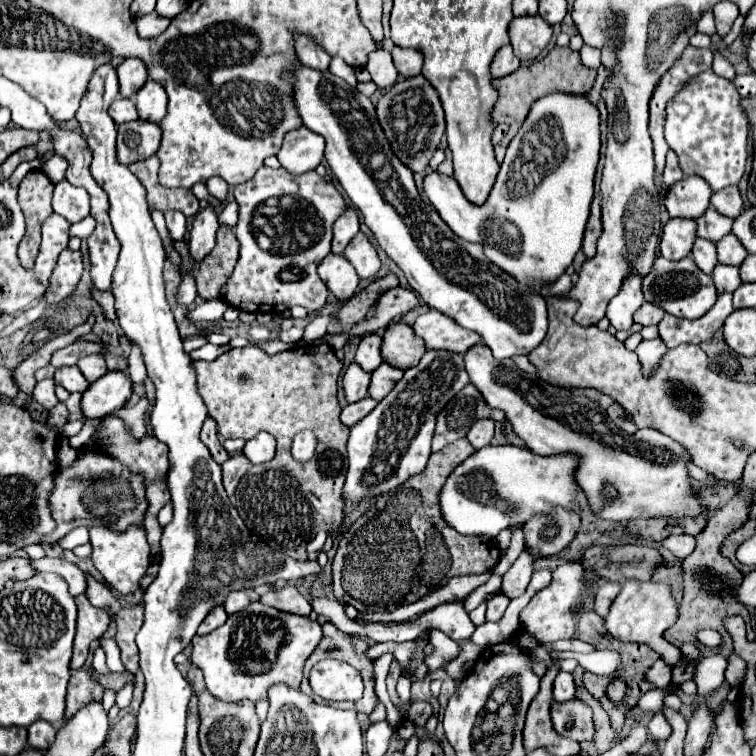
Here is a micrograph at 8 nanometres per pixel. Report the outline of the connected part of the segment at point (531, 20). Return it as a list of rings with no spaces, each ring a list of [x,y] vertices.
[[[541,16],[513,18],[509,38],[519,60],[535,60],[551,40],[551,26]]]

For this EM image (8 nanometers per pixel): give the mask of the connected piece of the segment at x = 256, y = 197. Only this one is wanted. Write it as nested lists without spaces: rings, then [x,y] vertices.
[[[261,166],[251,180],[235,186],[235,200],[239,204],[239,222],[235,226],[235,234],[241,244],[241,250],[233,274],[223,288],[223,300],[229,306],[245,312],[281,314],[293,306],[303,306],[309,312],[321,310],[329,290],[321,282],[317,266],[331,252],[331,226],[345,210],[345,200],[335,190],[335,186],[323,182],[323,178],[315,170],[305,172],[301,176],[293,176],[285,172],[285,168],[273,170]]]

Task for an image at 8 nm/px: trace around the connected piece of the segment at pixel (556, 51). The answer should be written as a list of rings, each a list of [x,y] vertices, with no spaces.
[[[555,46],[547,56],[545,60],[535,60],[531,64],[523,64],[519,70],[515,70],[513,74],[507,74],[505,78],[493,78],[491,84],[493,88],[499,92],[499,100],[495,102],[495,108],[491,112],[491,118],[495,124],[507,124],[509,130],[507,134],[503,136],[501,144],[495,146],[495,156],[497,156],[497,162],[501,164],[503,162],[503,156],[505,156],[505,148],[507,144],[511,142],[511,138],[517,134],[517,130],[521,128],[523,120],[527,118],[527,112],[531,108],[531,104],[549,94],[549,92],[571,92],[571,94],[587,94],[591,90],[591,86],[595,84],[595,78],[597,78],[597,70],[595,68],[587,68],[583,66],[581,58],[579,58],[579,52],[571,50],[569,46]]]

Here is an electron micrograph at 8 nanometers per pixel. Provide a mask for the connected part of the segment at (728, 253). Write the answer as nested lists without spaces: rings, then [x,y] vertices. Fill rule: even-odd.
[[[727,234],[725,238],[721,238],[717,242],[717,254],[719,254],[719,262],[721,264],[741,266],[741,262],[747,256],[747,250],[743,248],[743,244],[733,234]]]

